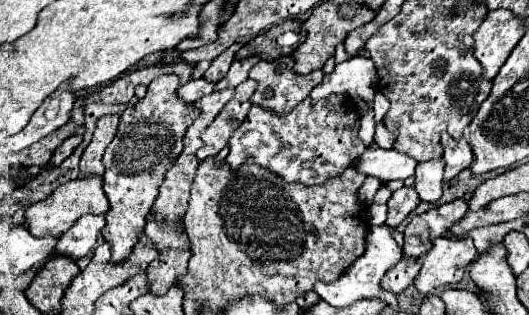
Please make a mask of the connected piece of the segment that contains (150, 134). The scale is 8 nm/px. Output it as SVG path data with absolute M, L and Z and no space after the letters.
M161 75L153 79L147 87L147 95L135 105L127 105L121 115L117 135L107 145L103 155L103 189L109 199L109 211L105 213L107 225L103 227L103 237L111 243L113 263L119 263L131 255L137 243L137 235L143 233L145 215L151 211L159 187L165 179L169 165L183 151L183 135L187 127L197 117L193 103L181 103L177 99L179 87L177 75Z

